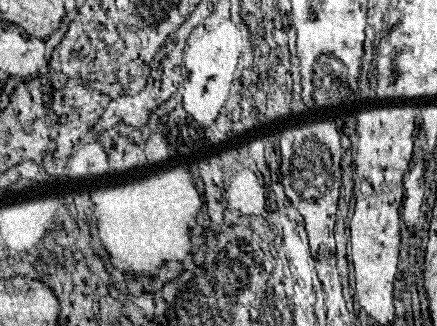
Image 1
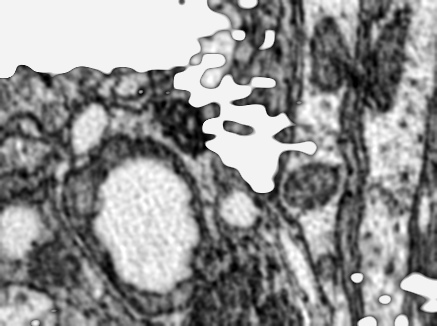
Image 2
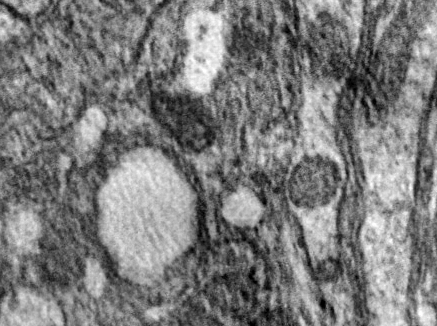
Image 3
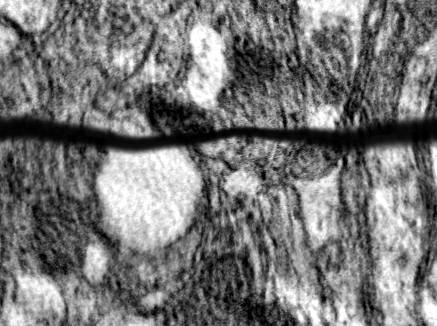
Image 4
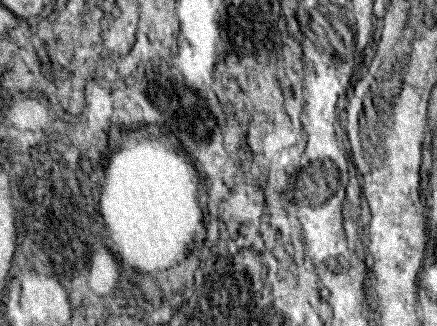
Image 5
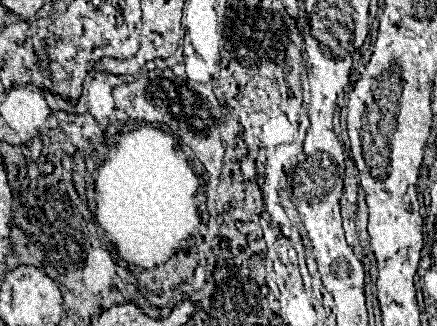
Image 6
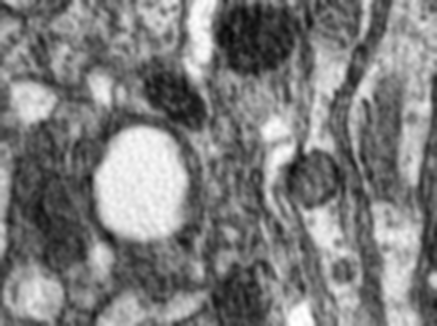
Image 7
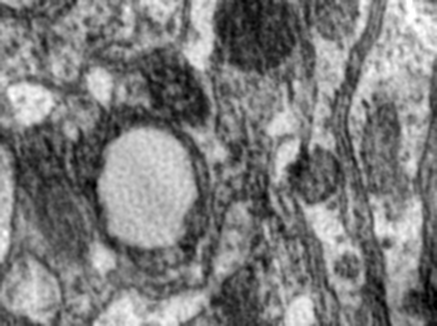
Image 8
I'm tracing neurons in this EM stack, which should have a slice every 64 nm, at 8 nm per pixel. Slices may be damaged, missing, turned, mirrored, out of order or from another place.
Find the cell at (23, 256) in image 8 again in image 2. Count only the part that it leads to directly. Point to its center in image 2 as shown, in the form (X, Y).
(16, 311)

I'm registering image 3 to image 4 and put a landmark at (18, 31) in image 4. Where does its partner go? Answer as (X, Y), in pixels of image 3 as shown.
(13, 13)

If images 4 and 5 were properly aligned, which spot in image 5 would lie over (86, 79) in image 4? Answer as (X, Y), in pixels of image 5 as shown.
(83, 58)

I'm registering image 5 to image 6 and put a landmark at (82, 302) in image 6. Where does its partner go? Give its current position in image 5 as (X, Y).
(88, 302)

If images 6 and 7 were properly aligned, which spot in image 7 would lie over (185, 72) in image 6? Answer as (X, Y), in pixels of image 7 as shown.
(182, 77)

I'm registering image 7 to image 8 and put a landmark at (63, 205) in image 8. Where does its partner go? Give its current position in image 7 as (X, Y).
(59, 200)

